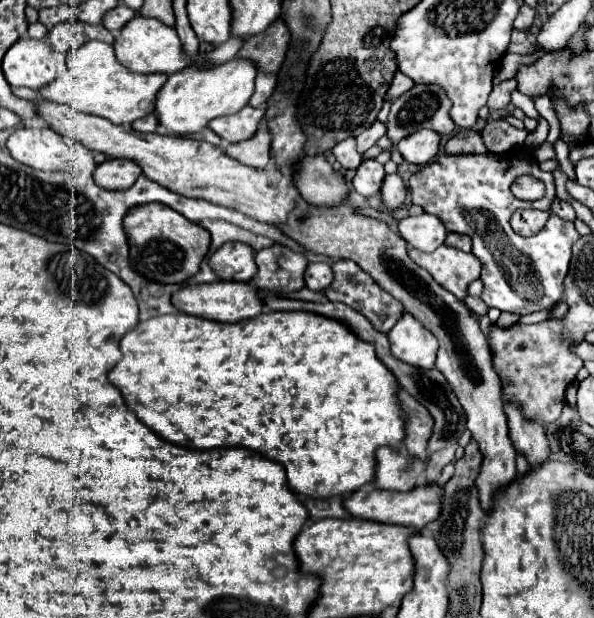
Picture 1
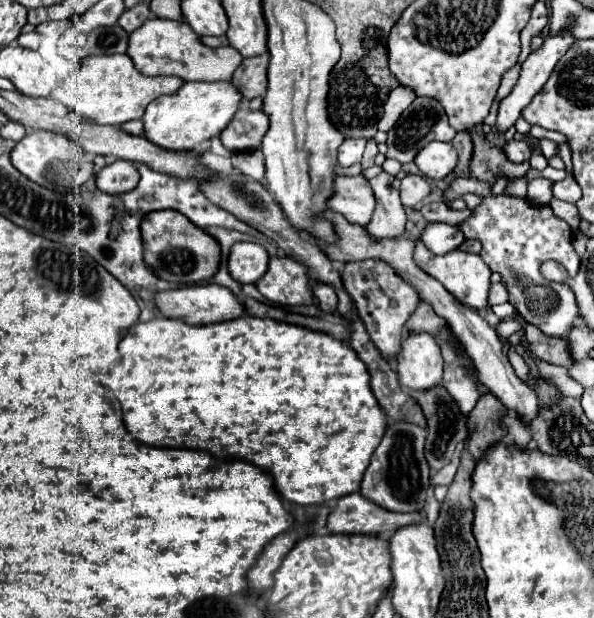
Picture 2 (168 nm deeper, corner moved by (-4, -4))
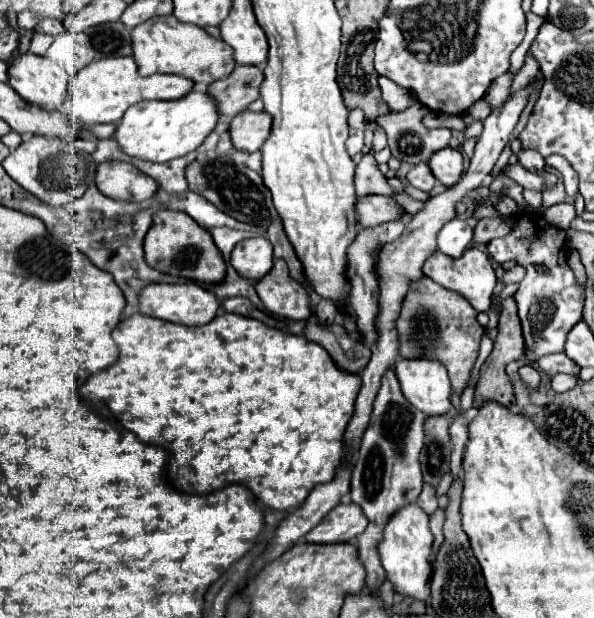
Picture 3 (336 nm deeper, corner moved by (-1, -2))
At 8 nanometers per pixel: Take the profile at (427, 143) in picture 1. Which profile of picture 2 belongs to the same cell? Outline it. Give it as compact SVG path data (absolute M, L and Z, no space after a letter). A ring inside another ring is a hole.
M431 141L427 147L423 147L417 155L415 155L415 165L419 167L421 173L425 173L427 177L435 177L435 179L443 179L447 173L451 173L451 169L457 163L457 153L451 147L451 143L439 143L439 141Z

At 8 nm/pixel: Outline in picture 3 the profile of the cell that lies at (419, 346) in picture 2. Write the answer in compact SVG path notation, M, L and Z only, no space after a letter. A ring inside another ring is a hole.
M400 359L396 363L396 375L404 397L424 415L434 417L452 411L450 381L438 361Z

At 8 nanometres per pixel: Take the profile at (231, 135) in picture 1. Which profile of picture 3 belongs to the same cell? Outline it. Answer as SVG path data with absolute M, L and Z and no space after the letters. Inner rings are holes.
M244 111L236 115L230 123L232 143L240 151L254 153L264 145L264 141L270 135L270 129L272 129L272 117L268 113Z

